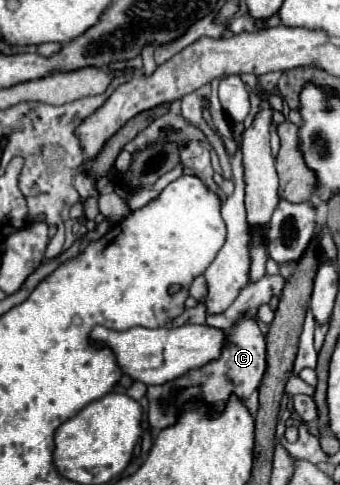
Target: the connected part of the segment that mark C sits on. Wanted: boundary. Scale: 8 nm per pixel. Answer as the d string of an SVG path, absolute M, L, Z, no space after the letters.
M243 318L239 320L227 336L227 342L223 346L223 354L219 360L209 362L207 366L199 370L191 370L185 376L167 382L163 386L149 386L147 388L147 398L149 398L149 422L153 422L153 428L161 430L171 424L175 424L177 414L187 400L203 400L217 410L223 408L227 398L231 394L237 394L239 398L249 398L261 384L261 378L267 370L267 360L265 360L265 334L259 330L257 322L253 318Z

